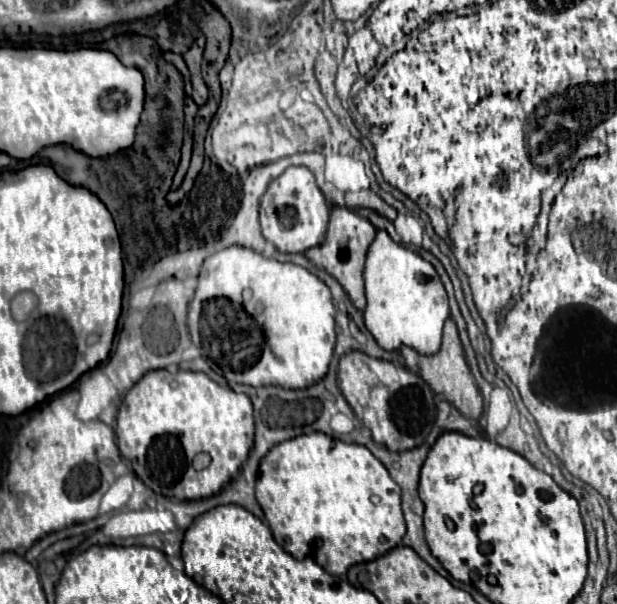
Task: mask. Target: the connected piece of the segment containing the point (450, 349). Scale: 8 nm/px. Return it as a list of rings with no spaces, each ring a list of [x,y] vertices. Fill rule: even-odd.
[[[448,318],[446,324],[444,324],[442,346],[440,346],[440,350],[438,350],[436,354],[424,356],[424,354],[418,354],[418,352],[416,352],[414,348],[410,348],[410,346],[400,346],[400,354],[402,354],[404,362],[406,362],[406,366],[408,366],[414,374],[422,376],[422,378],[430,384],[430,388],[432,388],[436,394],[444,396],[444,400],[448,400],[452,406],[456,406],[466,418],[472,418],[472,420],[478,420],[478,418],[480,418],[484,400],[482,400],[482,394],[480,394],[480,390],[478,390],[478,386],[476,386],[476,382],[474,382],[474,376],[472,376],[468,364],[466,364],[464,350],[462,350],[460,338],[458,338],[458,330],[456,330],[456,324],[454,324],[452,318]]]

